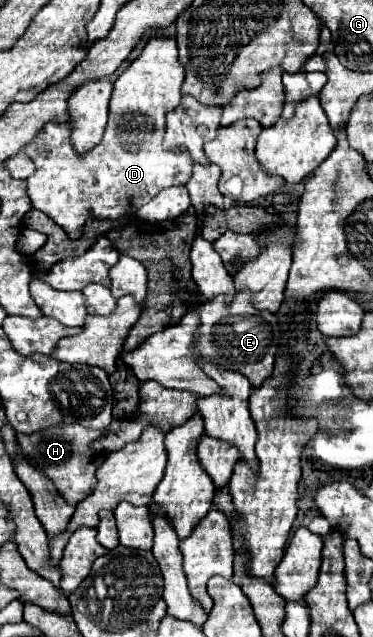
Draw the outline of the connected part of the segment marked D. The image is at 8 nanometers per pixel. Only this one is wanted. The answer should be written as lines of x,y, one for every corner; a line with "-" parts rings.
154,37
148,41
144,51
132,65
116,79
114,93
110,99
110,117
106,125
106,133
102,141
90,149
88,153
78,153
72,147
70,139
70,127
66,123
46,123
40,135
40,141
44,141
44,155
36,145
26,145
22,151
34,161
36,173
28,177
28,197
32,201
32,207
46,213
56,225
60,225
70,239
78,239
82,235
82,227
86,219
120,219
122,215
136,213
138,205
144,205
150,201
160,189
166,189
168,185
184,185
188,177
192,175
192,159
182,149
164,149
164,115
168,109
174,109
180,103
180,85
184,81
184,67
178,61
178,49
176,41

